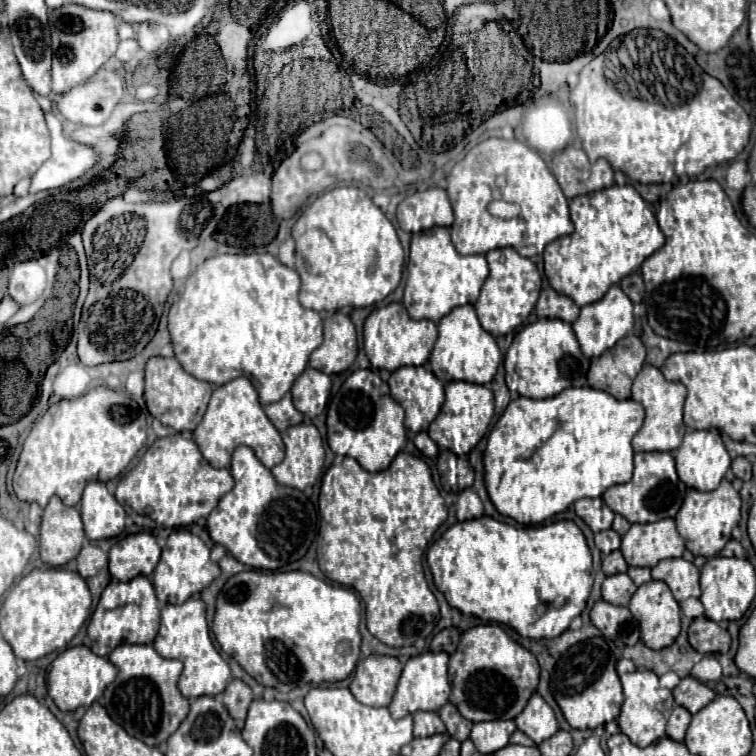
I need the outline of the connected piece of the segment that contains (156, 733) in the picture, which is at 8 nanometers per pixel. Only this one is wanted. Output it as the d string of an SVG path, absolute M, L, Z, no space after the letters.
M123 644L109 654L111 664L119 670L117 678L105 688L101 704L107 714L125 728L125 732L143 744L161 746L187 718L189 700L177 690L181 676L181 662L161 658L149 644Z

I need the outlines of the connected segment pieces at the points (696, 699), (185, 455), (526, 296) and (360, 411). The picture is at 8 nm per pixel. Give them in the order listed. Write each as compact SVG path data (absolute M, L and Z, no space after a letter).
M687 676L673 690L673 698L675 698L677 706L683 706L691 714L697 714L703 706L707 706L715 698L715 692L711 688L707 688L705 684L701 684L697 678Z
M171 434L155 440L141 462L125 474L115 490L117 502L125 508L131 520L143 530L153 528L185 528L199 518L207 518L219 498L233 488L233 476L227 468L211 468L201 456L197 444L181 434Z
M497 248L487 252L487 264L489 264L489 276L481 288L475 312L483 330L487 330L497 338L515 332L521 324L527 322L539 298L541 276L537 272L537 266L529 258L519 256L513 248Z
M373 370L353 372L341 386L341 390L331 398L327 408L327 426L349 426L355 432L355 440L347 456L355 458L367 472L385 470L393 458L405 446L405 412L389 394L389 386Z

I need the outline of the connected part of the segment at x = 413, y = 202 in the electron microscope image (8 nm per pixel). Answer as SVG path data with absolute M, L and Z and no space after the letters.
M429 188L407 196L397 206L397 222L409 234L435 226L449 228L453 224L453 210L447 192L443 188Z

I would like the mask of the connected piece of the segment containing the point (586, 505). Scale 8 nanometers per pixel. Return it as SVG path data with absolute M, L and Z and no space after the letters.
M583 498L575 502L575 514L597 534L609 530L613 524L613 512L601 498Z

